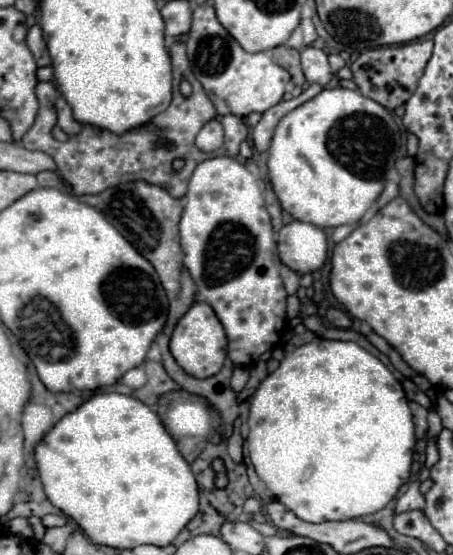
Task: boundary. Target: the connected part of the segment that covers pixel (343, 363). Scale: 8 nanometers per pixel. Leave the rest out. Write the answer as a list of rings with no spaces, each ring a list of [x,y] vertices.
[[[318,338],[314,342],[302,344],[294,352],[290,352],[280,366],[268,374],[258,390],[252,396],[250,402],[250,414],[248,414],[248,450],[250,450],[250,462],[260,476],[260,480],[268,486],[268,490],[274,494],[278,502],[288,506],[298,518],[308,522],[320,523],[324,520],[350,520],[360,518],[364,514],[374,514],[382,510],[398,492],[398,488],[408,480],[412,458],[414,458],[414,424],[412,424],[412,412],[408,408],[408,398],[402,390],[402,384],[392,376],[392,372],[370,352],[360,348],[356,342],[340,342],[340,340],[324,340]]]

